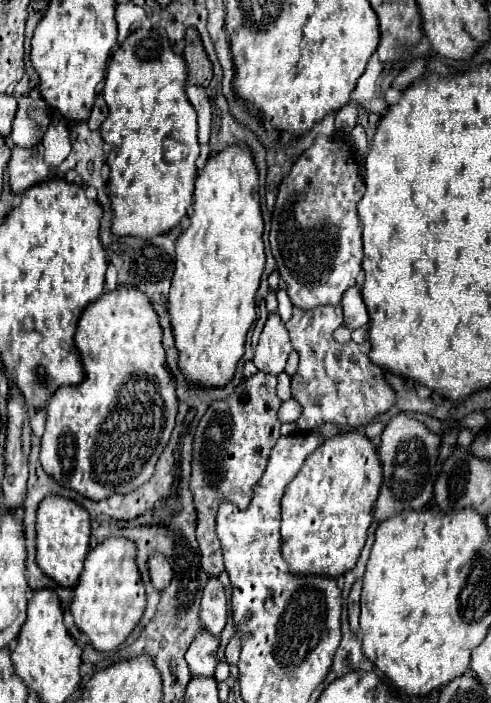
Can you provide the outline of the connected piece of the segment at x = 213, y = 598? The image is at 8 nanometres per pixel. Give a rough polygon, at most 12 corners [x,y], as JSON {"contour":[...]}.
{"contour":[[210,578],[200,604],[200,624],[214,638],[226,624],[226,594]]}

